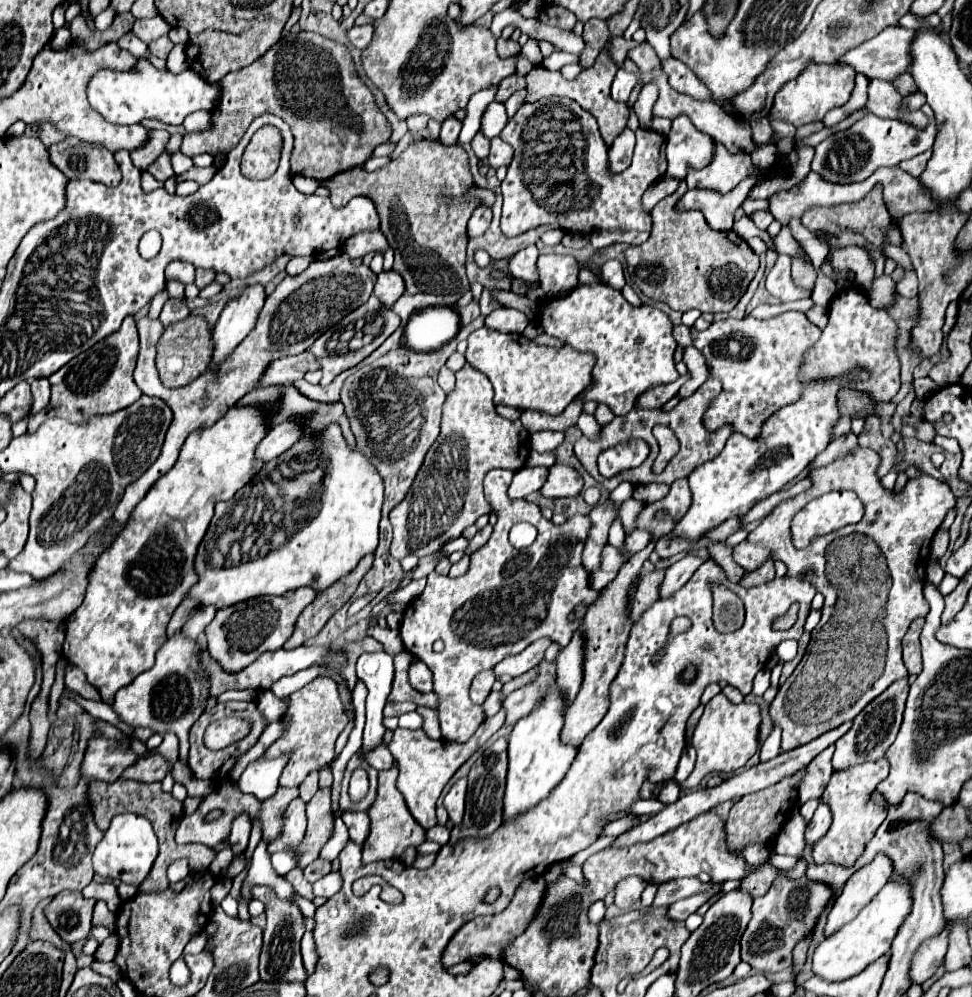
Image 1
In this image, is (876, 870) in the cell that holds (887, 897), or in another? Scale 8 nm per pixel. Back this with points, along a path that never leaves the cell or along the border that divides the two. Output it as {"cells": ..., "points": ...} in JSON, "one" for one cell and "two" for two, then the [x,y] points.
{"cells":"two","points":[[842,927],[861,914],[861,911],[873,900],[873,897],[881,891],[894,874]]}

